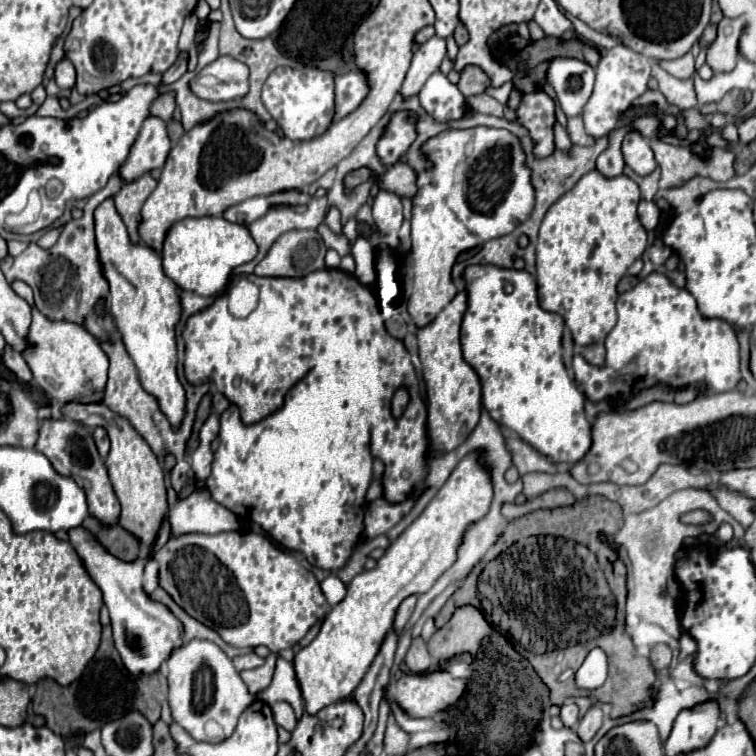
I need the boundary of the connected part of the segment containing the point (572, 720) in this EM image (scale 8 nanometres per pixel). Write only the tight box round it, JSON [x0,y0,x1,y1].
[561,703,579,727]

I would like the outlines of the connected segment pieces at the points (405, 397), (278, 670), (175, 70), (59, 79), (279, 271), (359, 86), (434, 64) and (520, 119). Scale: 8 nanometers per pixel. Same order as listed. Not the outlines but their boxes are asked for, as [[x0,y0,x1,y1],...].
[[392,388,409,418],[259,659,303,719],[163,51,189,83],[55,59,75,89],[257,231,325,277],[335,69,367,121],[401,35,447,97],[515,91,557,159]]

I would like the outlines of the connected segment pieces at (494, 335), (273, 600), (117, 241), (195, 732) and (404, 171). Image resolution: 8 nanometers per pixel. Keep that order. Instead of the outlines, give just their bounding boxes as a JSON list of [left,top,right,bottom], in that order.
[[461,265,591,463],[155,531,329,653],[95,197,185,427],[167,641,255,743],[379,163,417,199]]

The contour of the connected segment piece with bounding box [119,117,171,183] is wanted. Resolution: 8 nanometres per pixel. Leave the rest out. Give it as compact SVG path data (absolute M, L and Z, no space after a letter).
M149 117L143 123L131 147L127 161L119 167L119 177L125 183L133 183L145 173L153 169L161 169L165 165L169 151L171 151L171 141L165 131L165 121L157 117Z

